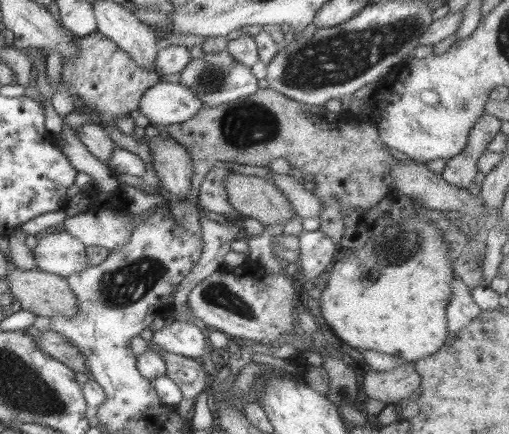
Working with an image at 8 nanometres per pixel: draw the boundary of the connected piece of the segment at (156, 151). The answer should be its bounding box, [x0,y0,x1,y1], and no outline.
[146,135,192,200]

